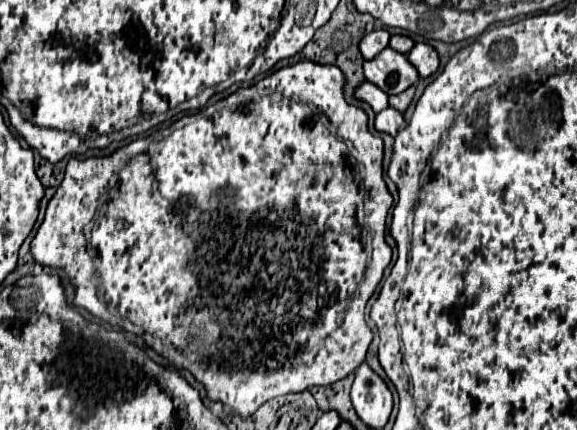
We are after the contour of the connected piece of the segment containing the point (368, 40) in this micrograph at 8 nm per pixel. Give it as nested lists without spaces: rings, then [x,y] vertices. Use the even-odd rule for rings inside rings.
[[[376,29],[376,31],[368,33],[368,35],[364,35],[360,39],[360,45],[358,45],[360,53],[364,55],[364,61],[374,59],[382,49],[386,49],[388,47],[388,39],[390,39],[390,33],[384,31],[384,29]]]

